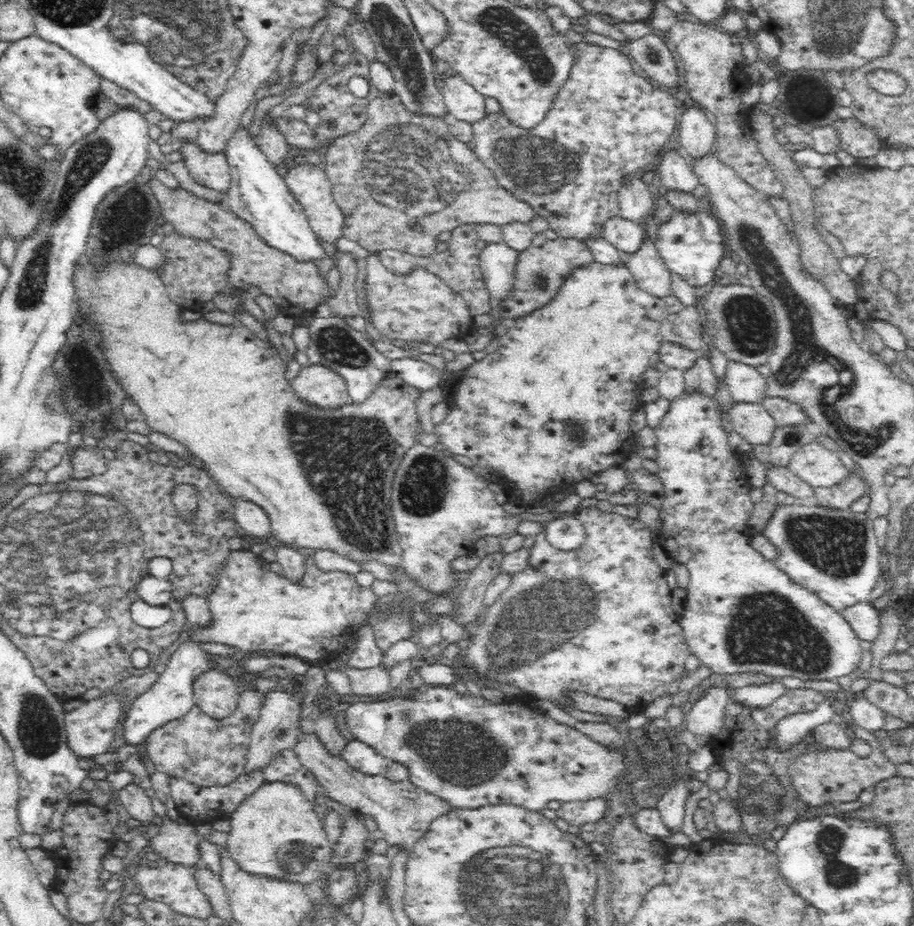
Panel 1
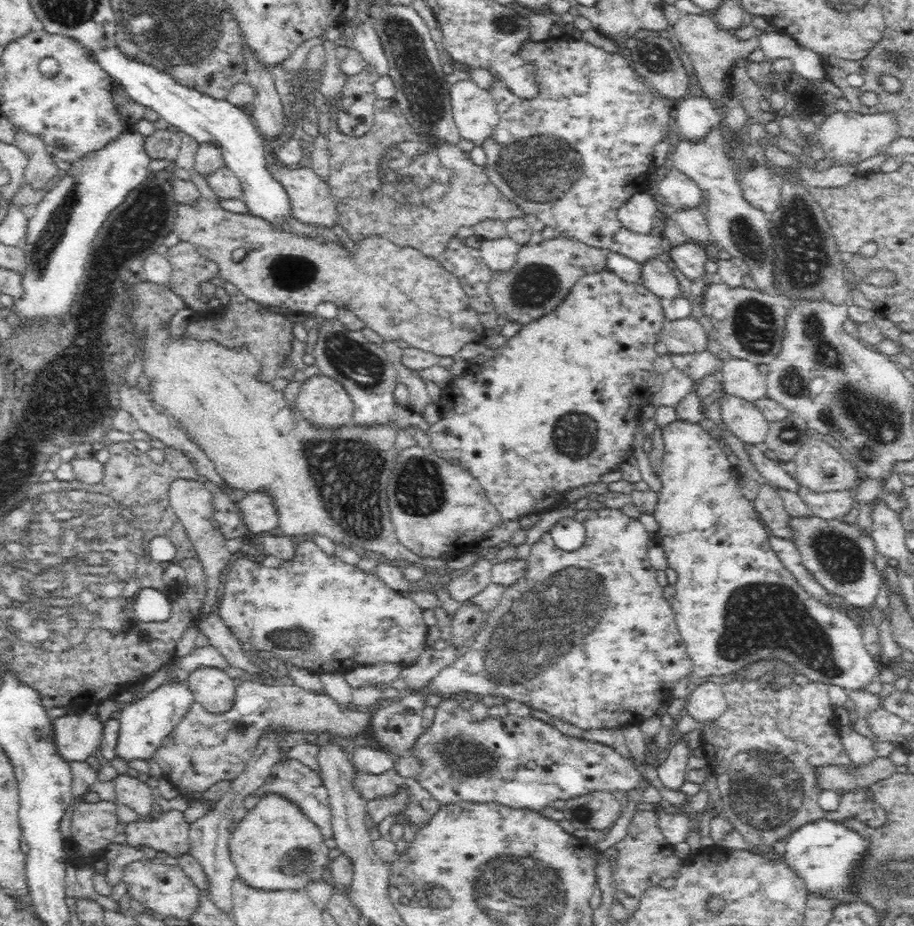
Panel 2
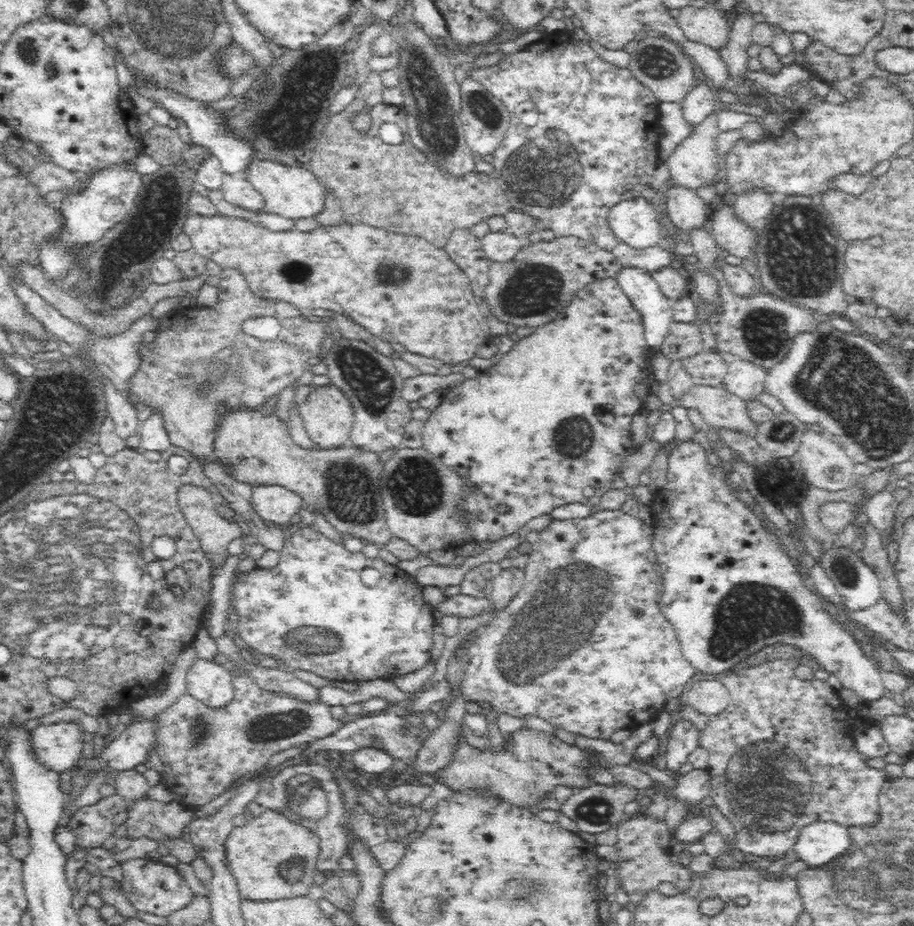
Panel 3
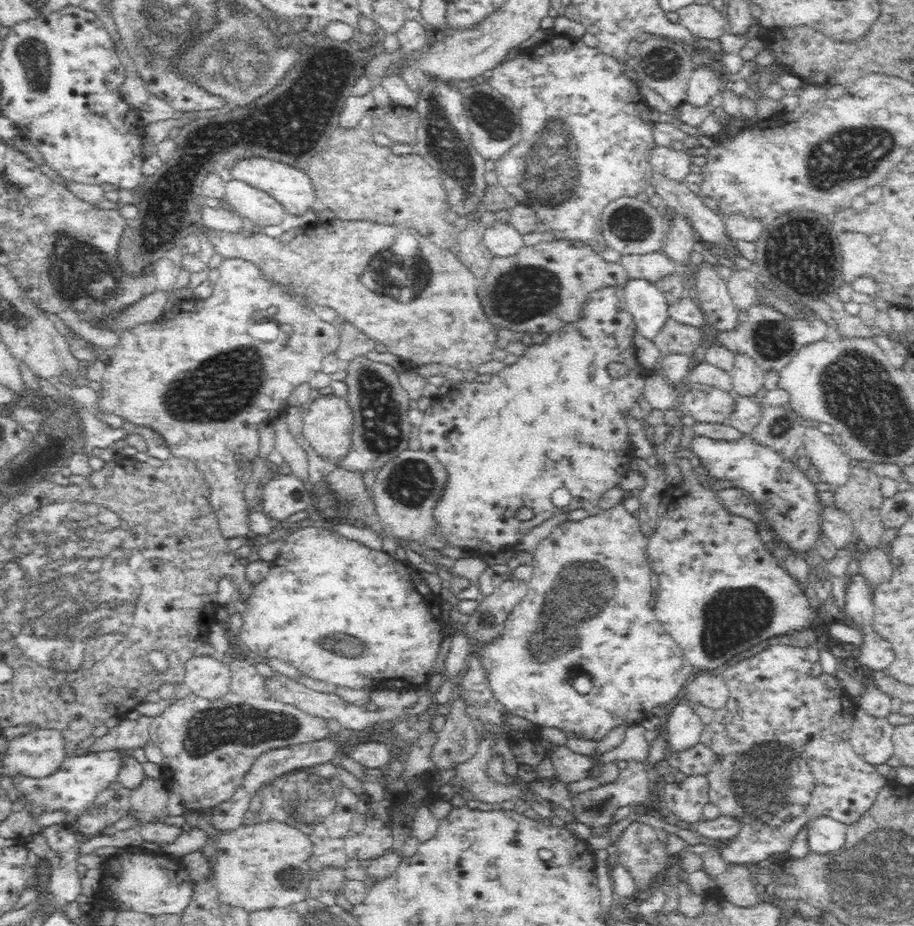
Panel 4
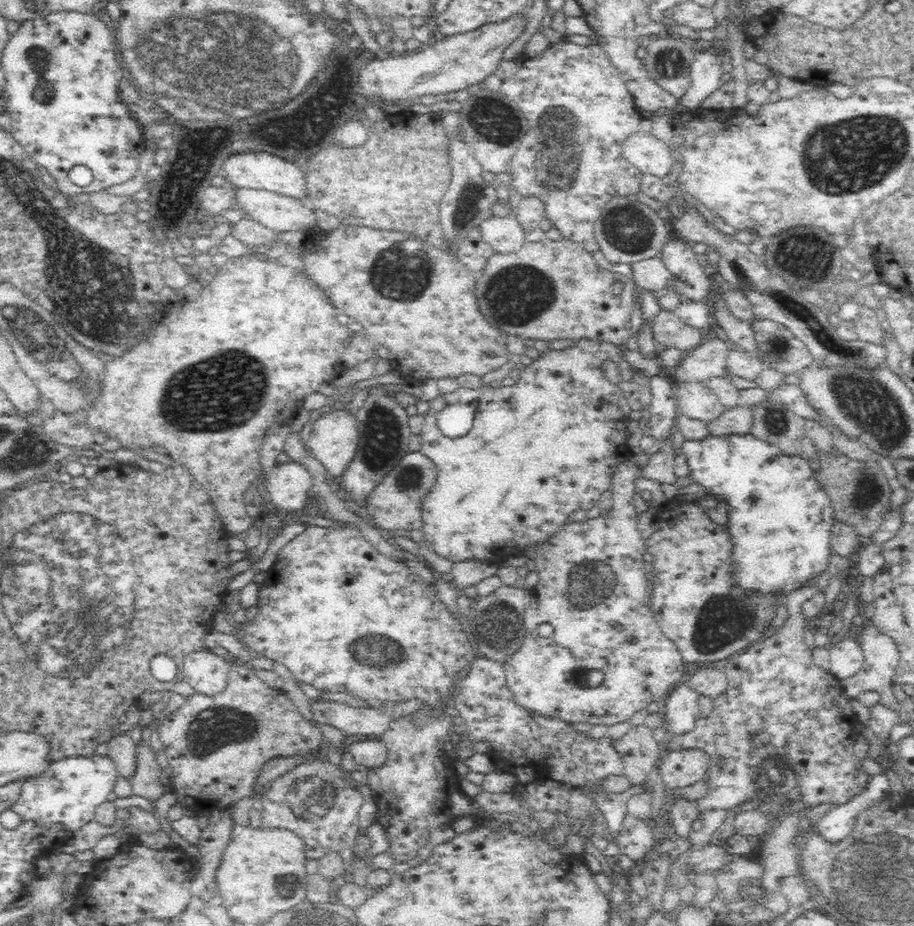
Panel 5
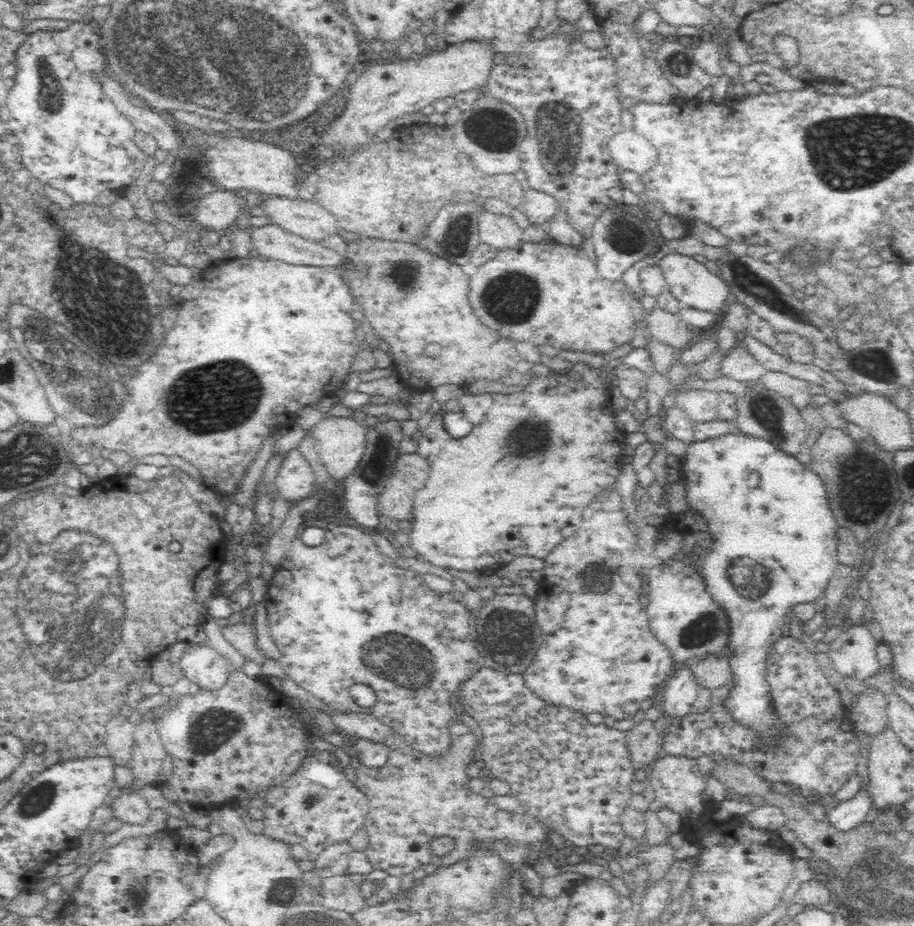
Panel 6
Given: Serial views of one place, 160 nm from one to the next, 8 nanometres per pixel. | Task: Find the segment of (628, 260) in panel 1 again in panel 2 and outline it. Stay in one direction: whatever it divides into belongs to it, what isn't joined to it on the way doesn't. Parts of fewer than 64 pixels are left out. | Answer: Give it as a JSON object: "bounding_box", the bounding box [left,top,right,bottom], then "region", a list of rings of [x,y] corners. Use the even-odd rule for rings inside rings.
{"bounding_box":[644,258,682,302],"region":[[[656,258],[644,263],[644,287],[659,296],[664,302],[682,295],[677,279],[671,274],[665,258]]]}

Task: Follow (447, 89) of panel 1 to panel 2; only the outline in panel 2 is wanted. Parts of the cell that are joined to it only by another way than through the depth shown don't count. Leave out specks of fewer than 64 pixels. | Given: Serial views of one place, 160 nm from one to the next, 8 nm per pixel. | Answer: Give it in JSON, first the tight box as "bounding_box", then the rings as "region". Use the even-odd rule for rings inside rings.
{"bounding_box":[448,79,500,147],"region":[[[470,79],[457,81],[448,88],[461,138],[481,147],[484,140],[492,138],[500,122],[495,103],[486,90]]]}

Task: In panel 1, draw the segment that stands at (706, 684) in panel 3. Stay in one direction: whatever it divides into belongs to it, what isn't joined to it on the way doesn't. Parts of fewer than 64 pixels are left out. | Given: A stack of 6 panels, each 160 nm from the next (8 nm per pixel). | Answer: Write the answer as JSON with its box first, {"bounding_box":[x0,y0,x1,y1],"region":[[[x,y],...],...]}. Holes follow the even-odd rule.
{"bounding_box":[683,681,729,743],"region":[[[716,681],[709,684],[704,694],[690,706],[690,711],[684,714],[683,727],[708,743],[722,726],[726,704],[729,703],[726,691],[722,685],[716,688]]]}

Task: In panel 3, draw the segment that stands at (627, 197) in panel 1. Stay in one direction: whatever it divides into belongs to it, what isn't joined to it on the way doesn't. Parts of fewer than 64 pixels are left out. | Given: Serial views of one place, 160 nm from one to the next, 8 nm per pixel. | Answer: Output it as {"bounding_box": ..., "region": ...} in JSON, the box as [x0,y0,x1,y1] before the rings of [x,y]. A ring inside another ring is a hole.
{"bounding_box":[607,195,666,248],"region":[[[640,195],[615,205],[607,221],[617,240],[632,248],[657,245],[666,230],[658,209]]]}

